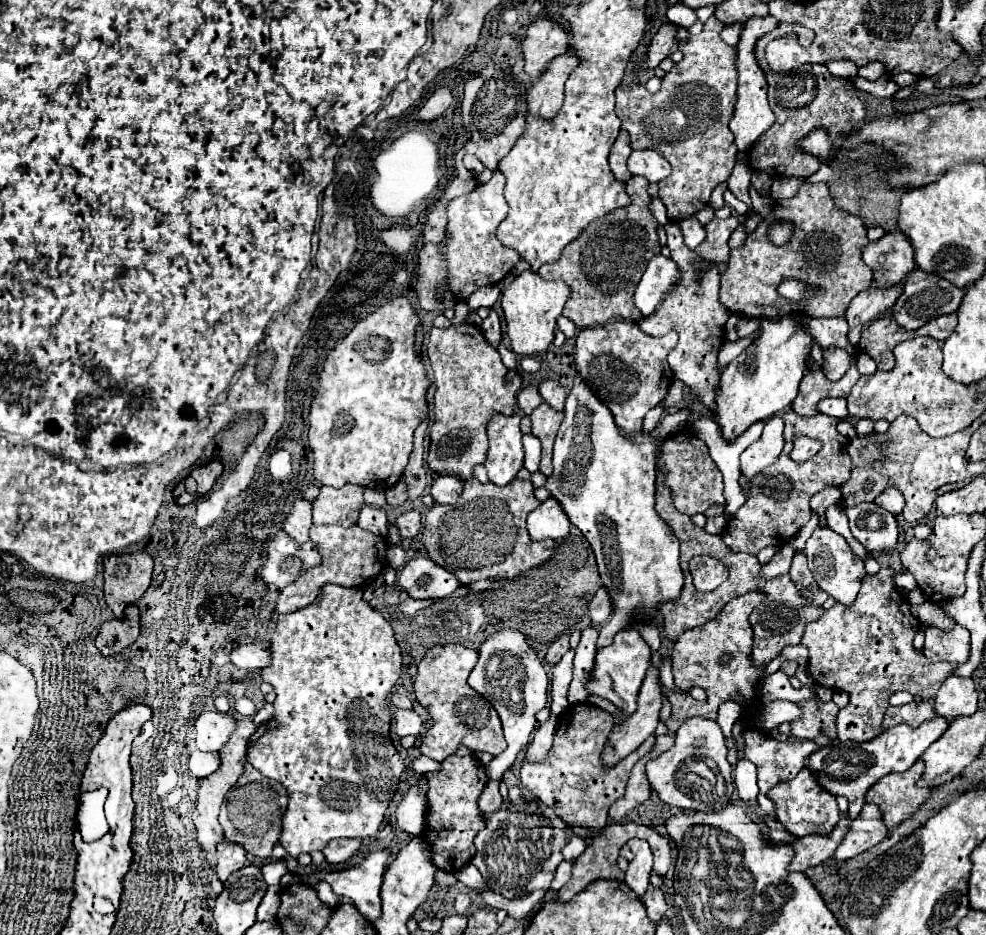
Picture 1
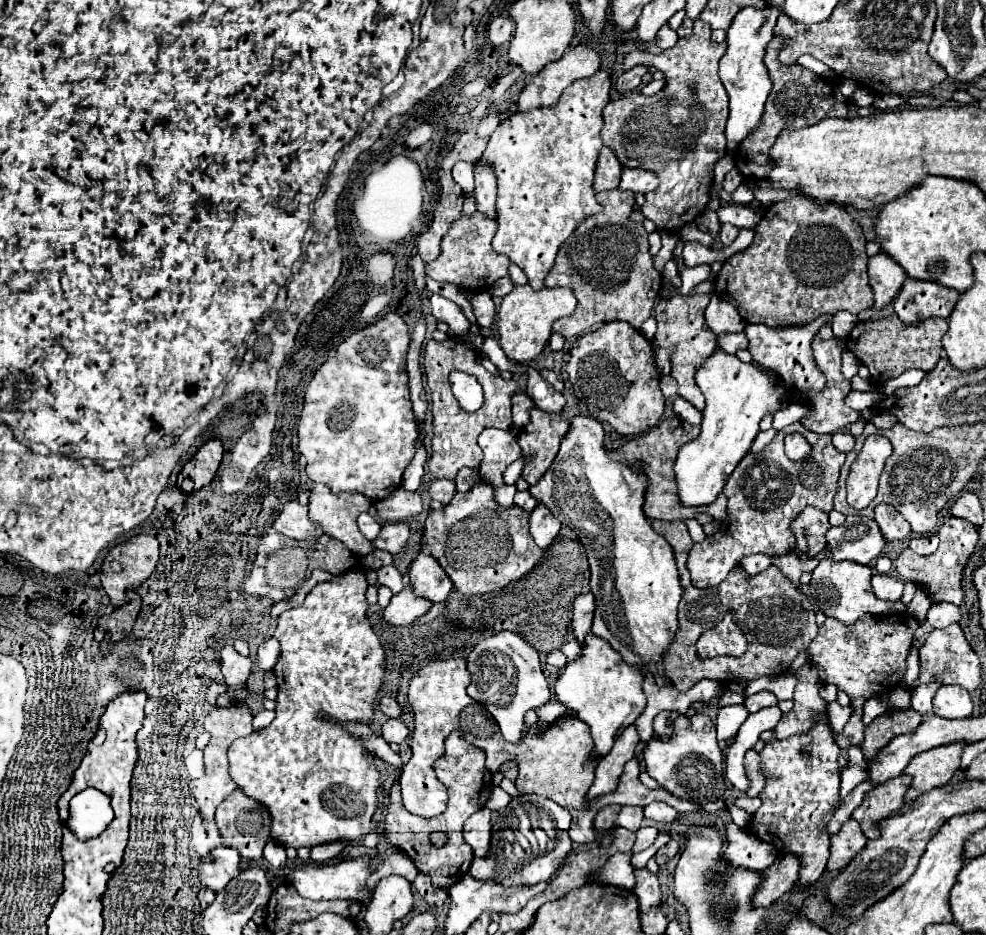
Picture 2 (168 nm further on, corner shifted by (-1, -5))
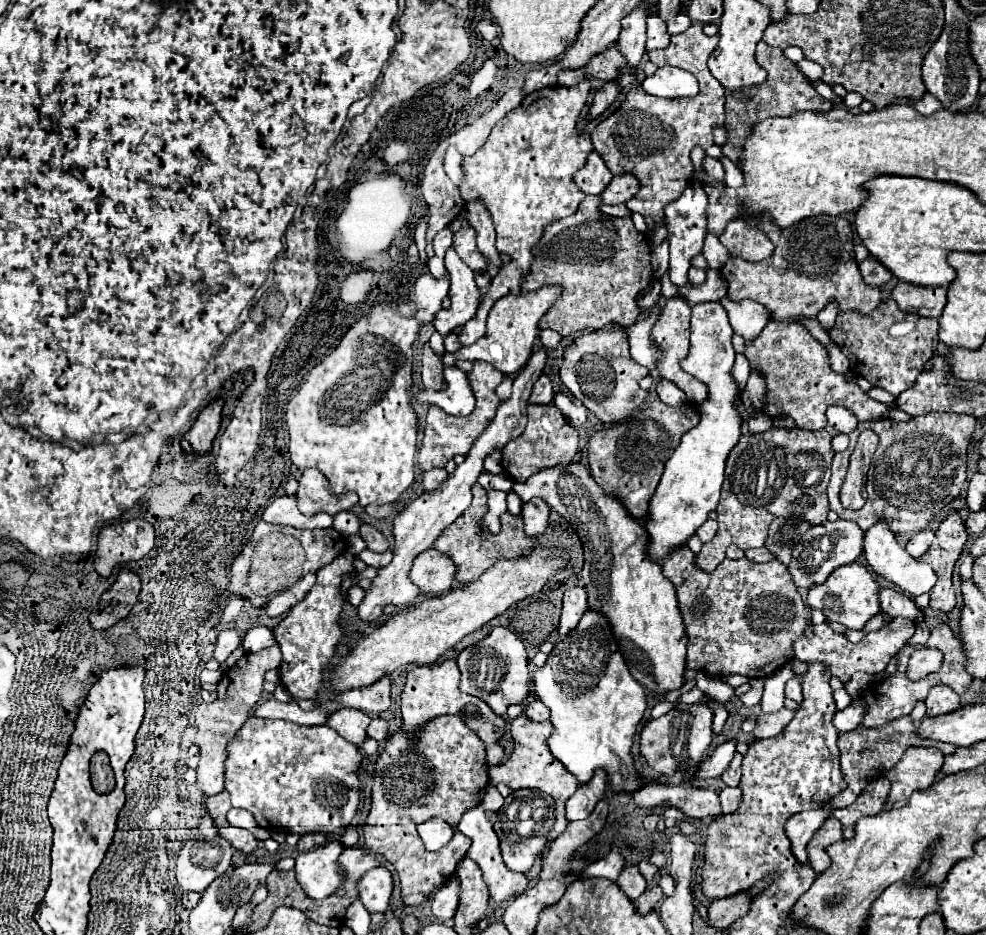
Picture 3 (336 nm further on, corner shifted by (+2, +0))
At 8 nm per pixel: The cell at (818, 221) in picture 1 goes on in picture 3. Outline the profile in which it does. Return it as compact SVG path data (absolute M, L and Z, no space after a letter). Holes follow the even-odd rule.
M764 216L764 218L756 218L756 224L764 230L764 234L768 234L772 244L776 246L774 254L764 262L746 262L742 258L730 258L720 270L720 274L728 282L728 298L756 300L762 306L766 306L772 320L778 320L778 322L794 322L796 316L812 318L828 304L828 298L836 298L840 304L840 310L856 308L862 314L870 314L870 310L874 310L874 306L880 304L880 288L868 286L862 280L858 266L852 264L854 244L852 244L852 228L848 220L840 216L814 216L814 218L800 220L784 230L774 226L770 218Z

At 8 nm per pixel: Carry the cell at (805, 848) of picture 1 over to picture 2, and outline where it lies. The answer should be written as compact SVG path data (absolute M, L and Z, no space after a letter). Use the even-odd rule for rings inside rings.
M781 855L779 859L775 859L775 863L763 871L765 879L753 897L753 905L767 907L775 903L783 893L787 893L797 883L799 869L801 863L797 863L795 855Z

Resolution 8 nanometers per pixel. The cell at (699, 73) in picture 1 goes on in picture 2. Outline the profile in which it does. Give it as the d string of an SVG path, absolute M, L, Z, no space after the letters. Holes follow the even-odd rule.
M697 19L691 35L681 37L675 47L661 55L647 51L631 51L625 57L623 70L635 65L648 65L665 73L663 91L653 97L623 95L610 101L603 110L605 127L601 131L603 145L611 147L623 167L641 167L655 171L661 179L659 187L645 195L641 211L659 231L679 231L691 223L709 203L713 171L717 161L727 155L725 121L729 117L729 97L719 79L719 59L727 45L711 41L711 27Z

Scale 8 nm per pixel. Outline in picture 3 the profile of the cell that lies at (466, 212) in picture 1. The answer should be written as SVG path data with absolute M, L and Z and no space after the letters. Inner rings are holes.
M472 226L460 228L454 234L454 250L474 272L486 270L486 258L476 248L476 232Z

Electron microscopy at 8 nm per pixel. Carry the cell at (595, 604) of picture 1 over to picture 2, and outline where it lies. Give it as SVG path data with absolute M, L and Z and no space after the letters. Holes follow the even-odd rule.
M591 593L579 595L573 601L573 629L575 629L575 637L579 639L579 643L583 643L585 635L591 631L593 611L595 611L595 599Z

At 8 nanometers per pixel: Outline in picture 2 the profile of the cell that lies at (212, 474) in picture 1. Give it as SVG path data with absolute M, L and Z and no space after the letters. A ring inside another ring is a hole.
M219 439L207 441L197 453L195 457L185 463L185 467L179 473L177 485L181 491L191 493L191 491L199 491L205 485L209 485L221 465L221 457L223 457L223 447Z

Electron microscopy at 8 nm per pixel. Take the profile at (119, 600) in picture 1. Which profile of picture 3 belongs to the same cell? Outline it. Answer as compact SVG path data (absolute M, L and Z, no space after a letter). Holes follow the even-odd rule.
M136 518L104 526L98 532L98 550L94 554L96 572L104 578L112 574L118 562L140 560L154 546L154 526Z

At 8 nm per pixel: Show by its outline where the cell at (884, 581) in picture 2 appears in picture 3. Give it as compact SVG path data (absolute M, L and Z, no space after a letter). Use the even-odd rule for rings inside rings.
M882 588L880 602L882 602L882 612L886 612L892 618L902 616L902 618L908 618L912 622L924 620L922 612L916 608L916 604L904 592L898 592L892 588Z

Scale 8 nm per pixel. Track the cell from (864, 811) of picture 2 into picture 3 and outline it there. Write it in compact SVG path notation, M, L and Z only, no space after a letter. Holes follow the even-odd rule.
M886 776L878 778L878 780L870 782L866 786L866 790L862 790L862 794L850 806L832 812L832 816L838 818L842 824L842 830L844 830L842 838L844 840L850 840L854 836L854 824L858 818L874 816L882 810L888 792L890 792L890 780Z

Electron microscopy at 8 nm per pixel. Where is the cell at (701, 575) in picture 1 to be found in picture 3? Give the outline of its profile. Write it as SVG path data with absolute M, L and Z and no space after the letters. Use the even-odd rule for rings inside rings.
M770 428L762 434L742 436L726 460L726 482L722 484L722 496L716 508L718 532L696 556L698 568L712 572L724 560L724 552L730 544L736 544L742 550L764 546L766 528L778 516L796 516L810 524L826 522L826 486L830 482L830 462L834 458L830 440L832 436L826 430L810 432L802 428ZM802 492L806 492L806 500L802 498Z

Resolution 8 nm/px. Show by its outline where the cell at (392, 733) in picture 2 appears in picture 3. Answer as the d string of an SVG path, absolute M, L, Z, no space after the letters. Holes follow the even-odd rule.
M374 718L374 720L368 724L366 734L368 734L368 738L374 738L376 742L384 742L386 736L388 736L388 724L386 724L386 720Z

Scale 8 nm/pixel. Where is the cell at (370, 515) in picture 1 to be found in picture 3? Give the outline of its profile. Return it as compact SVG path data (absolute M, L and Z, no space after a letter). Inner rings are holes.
M338 512L334 516L334 524L332 524L338 532L350 536L350 534L356 534L358 528L360 528L360 520L352 514L352 512Z

